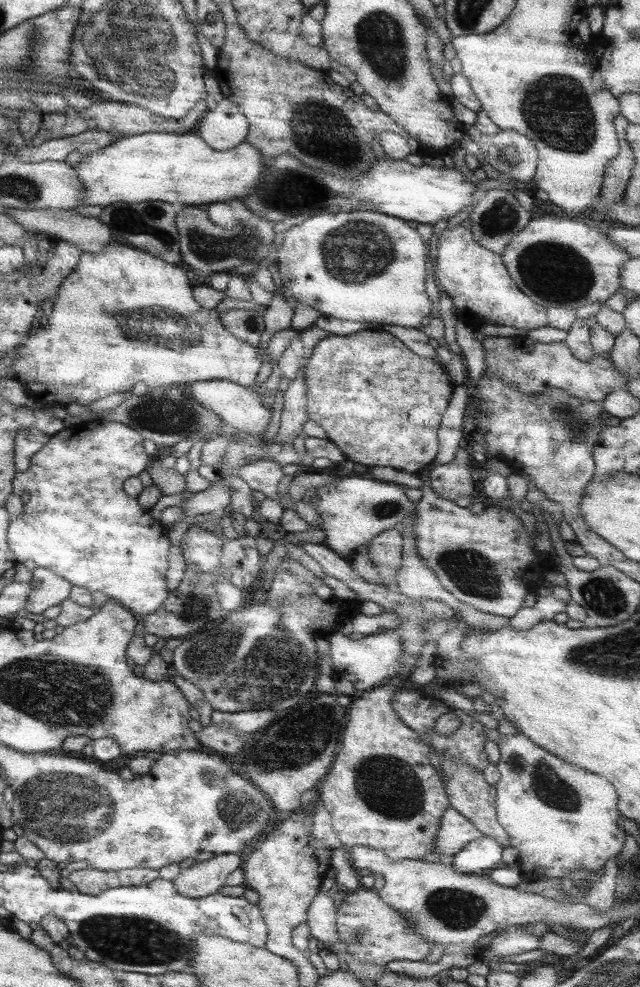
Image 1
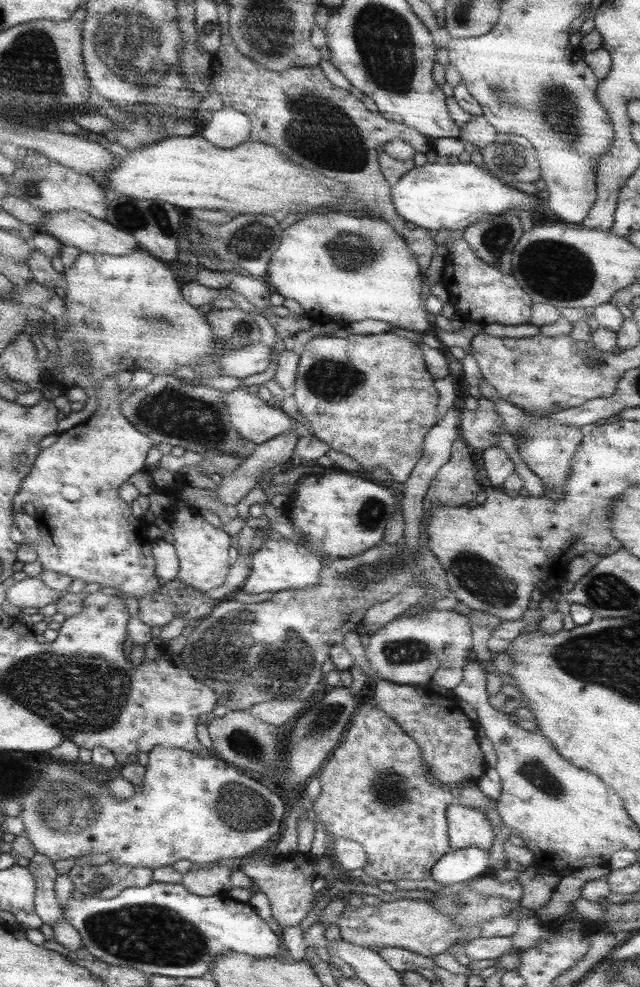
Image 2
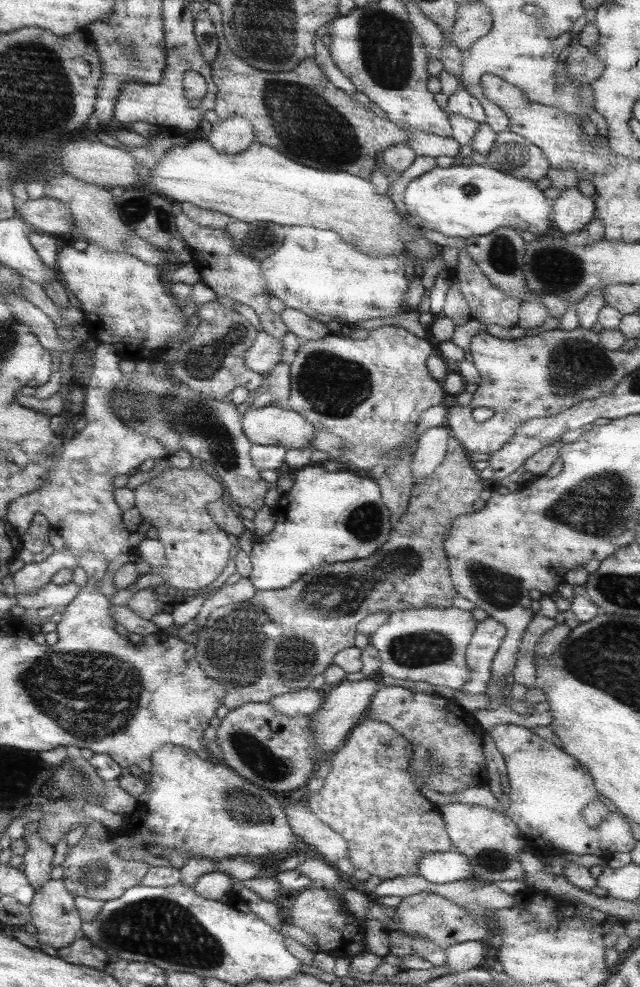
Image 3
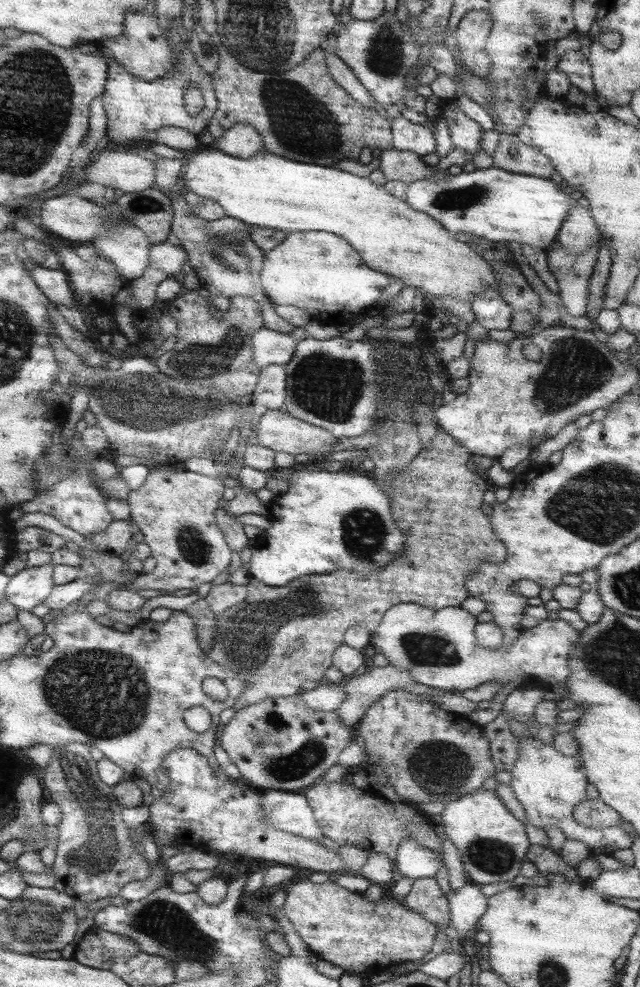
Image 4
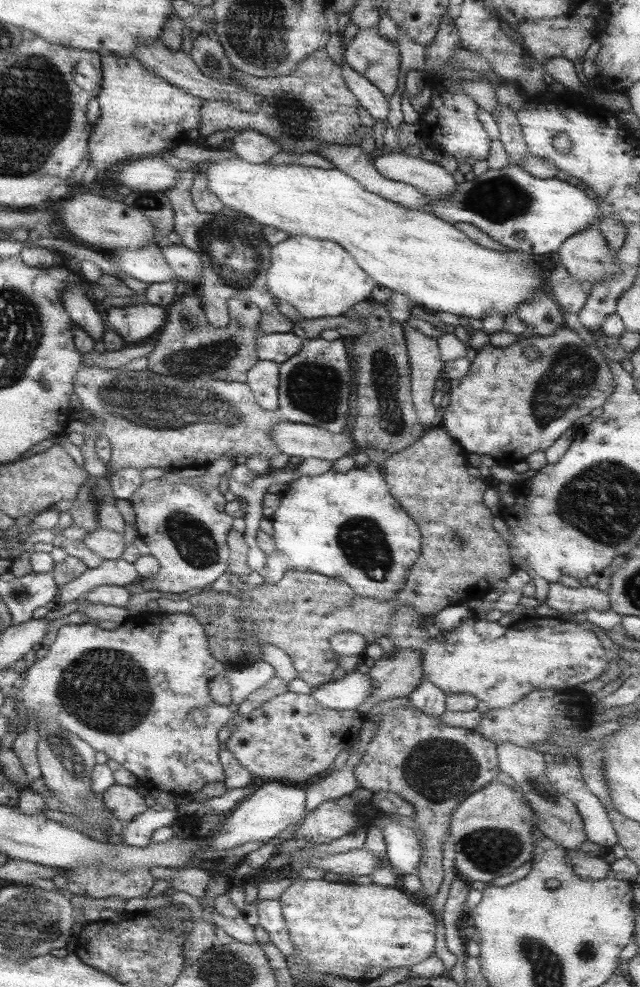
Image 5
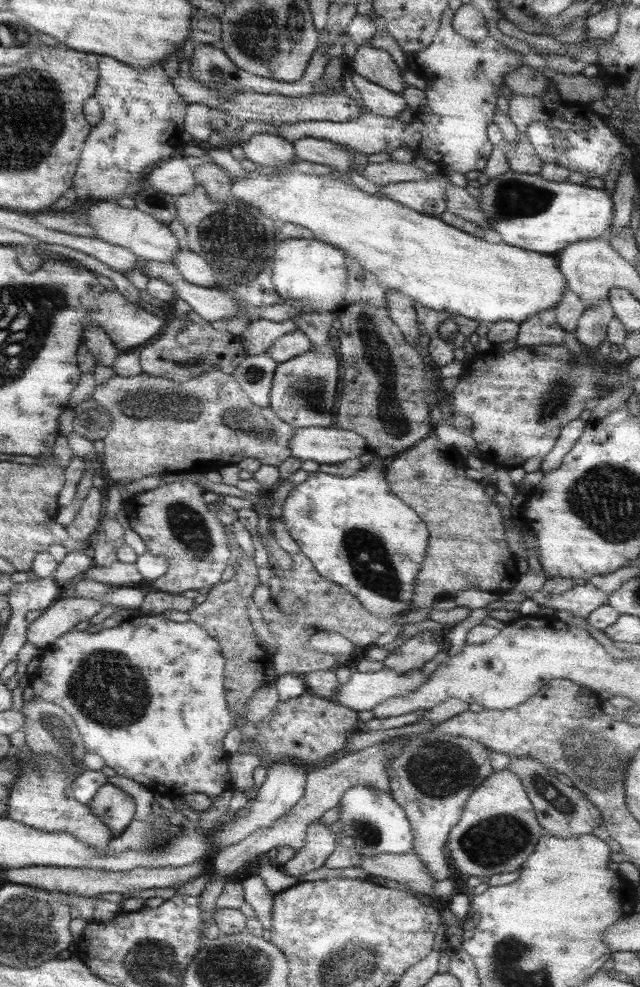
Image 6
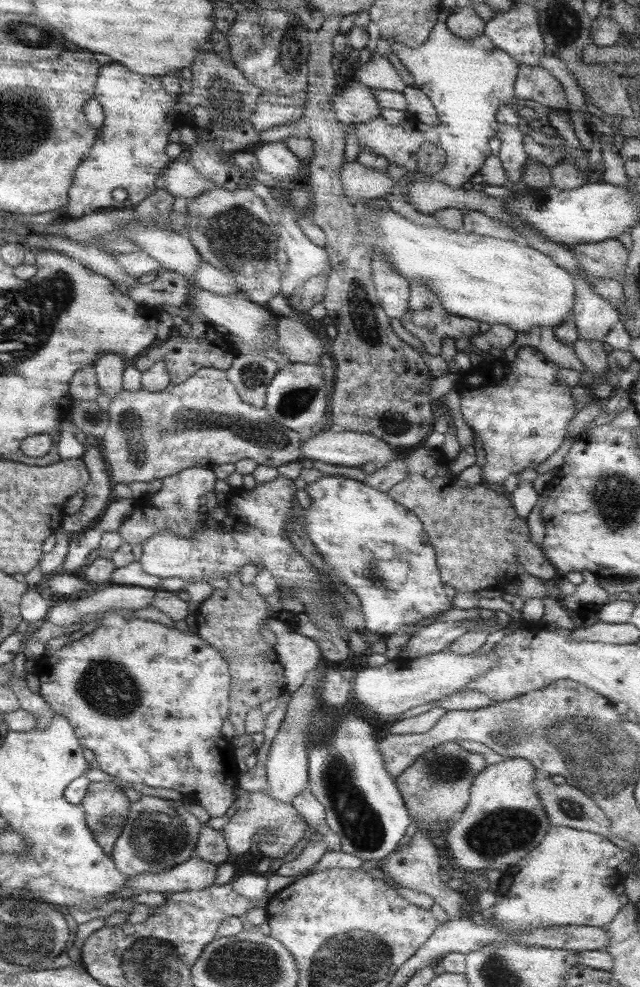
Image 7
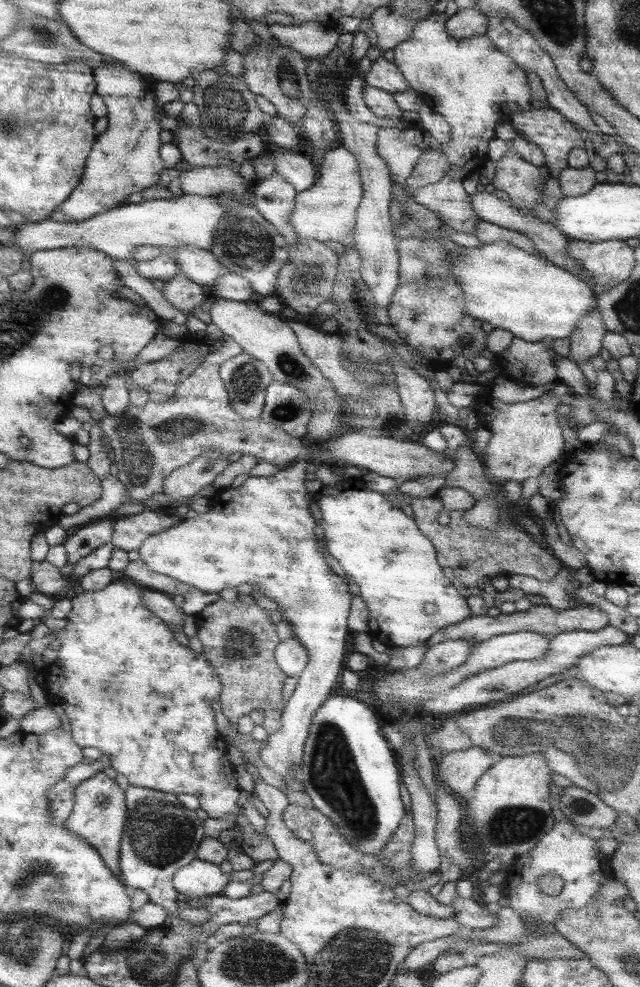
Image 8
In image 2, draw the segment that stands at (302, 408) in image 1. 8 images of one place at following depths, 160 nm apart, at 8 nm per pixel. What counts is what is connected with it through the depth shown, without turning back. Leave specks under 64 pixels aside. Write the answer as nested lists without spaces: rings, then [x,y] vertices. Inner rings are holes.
[[[290,430],[261,444],[253,446],[252,451],[242,463],[231,473],[222,476],[220,484],[215,490],[215,496],[225,506],[235,506],[244,498],[249,490],[255,486],[255,479],[259,479],[265,471],[273,466],[281,466],[290,459],[294,449],[298,431]]]

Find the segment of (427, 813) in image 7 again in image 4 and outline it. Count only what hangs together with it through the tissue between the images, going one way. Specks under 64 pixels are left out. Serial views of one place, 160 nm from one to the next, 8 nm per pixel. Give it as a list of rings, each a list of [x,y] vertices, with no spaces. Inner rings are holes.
[[[392,690],[366,708],[354,732],[364,744],[366,761],[382,770],[389,788],[403,800],[418,804],[455,800],[481,788],[494,775],[482,729],[464,714],[441,710],[424,696]],[[434,876],[413,880],[410,891],[401,899],[400,903],[435,926],[445,928],[450,918],[448,916],[448,897],[443,895]]]

